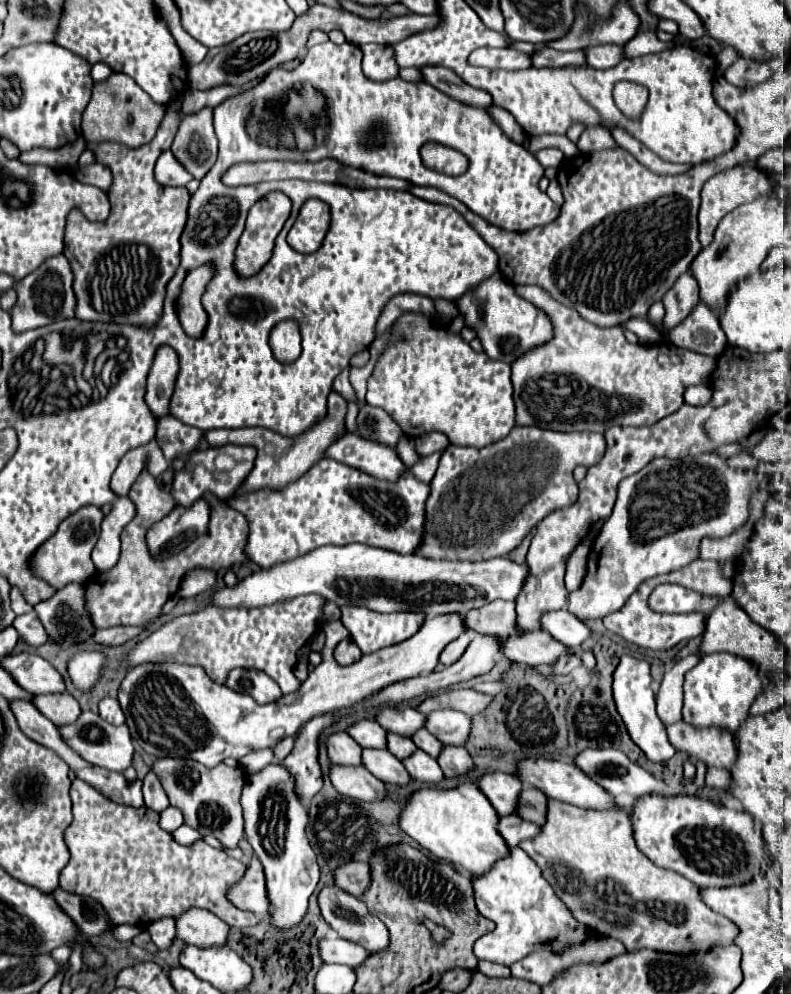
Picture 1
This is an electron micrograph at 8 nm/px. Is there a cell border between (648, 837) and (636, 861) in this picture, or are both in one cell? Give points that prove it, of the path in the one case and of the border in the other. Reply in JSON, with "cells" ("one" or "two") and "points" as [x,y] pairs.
{"cells":"two","points":[[629,813],[631,827],[634,827],[635,843],[638,845],[638,848],[656,866],[673,870],[701,888]]}

